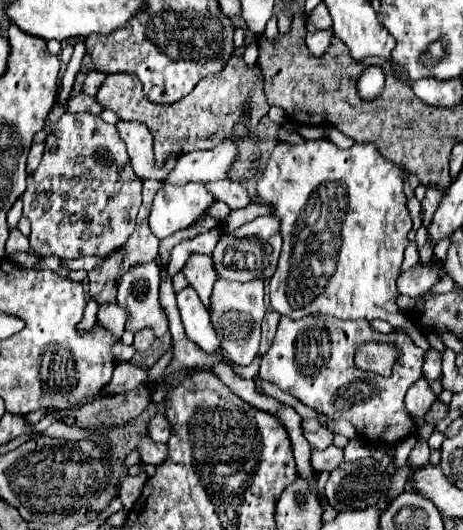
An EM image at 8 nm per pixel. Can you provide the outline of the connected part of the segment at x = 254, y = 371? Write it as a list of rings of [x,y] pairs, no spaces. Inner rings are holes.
[[[222,351],[223,359],[228,363],[234,370],[234,372],[245,379],[254,379],[259,373],[261,357],[256,357],[254,361],[249,366],[236,365],[229,358],[229,355]]]

